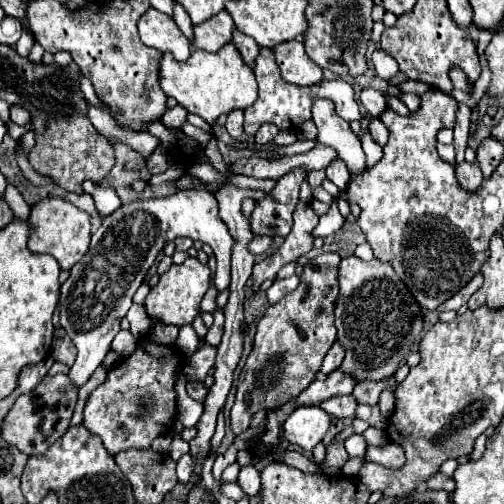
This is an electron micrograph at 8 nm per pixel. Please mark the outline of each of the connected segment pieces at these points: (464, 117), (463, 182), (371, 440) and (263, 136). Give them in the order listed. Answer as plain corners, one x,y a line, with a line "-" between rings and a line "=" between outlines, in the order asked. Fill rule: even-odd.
458,104
454,142
452,142
452,146
456,150
456,162
464,160
464,150
468,146
468,134
470,134
470,114
472,114
472,110
466,104
=
468,162
456,164
456,178
458,178
458,184
468,192
480,188
480,184
484,180
480,168
476,164
468,164
=
369,427
363,433
363,436
368,445
383,446
384,444
390,443
386,432
384,430
377,429
374,427
=
264,124
258,132
256,132
256,144
266,144
266,142
272,142
276,138
276,134
280,132
280,128
276,128
274,124

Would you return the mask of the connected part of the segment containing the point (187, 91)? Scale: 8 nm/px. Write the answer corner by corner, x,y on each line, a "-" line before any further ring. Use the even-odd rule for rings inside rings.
232,42
224,44
218,52
194,48
186,62
172,60
172,56
166,52
160,62
160,86
168,96
176,98
180,106
202,116
208,124
214,124
220,114
228,114
234,108
248,108
248,104
256,102
258,96
256,76

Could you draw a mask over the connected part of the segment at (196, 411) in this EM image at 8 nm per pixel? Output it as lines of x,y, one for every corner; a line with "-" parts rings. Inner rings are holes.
180,366
180,374
176,379
176,394
178,394
178,420
182,422
184,428
188,426
196,426
200,416
204,414
204,406
196,400
192,400
188,394
186,394
186,378
182,374
183,366

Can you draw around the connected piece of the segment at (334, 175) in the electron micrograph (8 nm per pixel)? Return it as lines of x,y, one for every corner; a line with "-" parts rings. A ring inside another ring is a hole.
336,158
336,160
332,160
332,162
328,164
326,176
328,176
328,180
332,180
340,190
346,190
346,182
348,182
348,178
350,178
350,172
348,172
346,164
344,164
340,158

